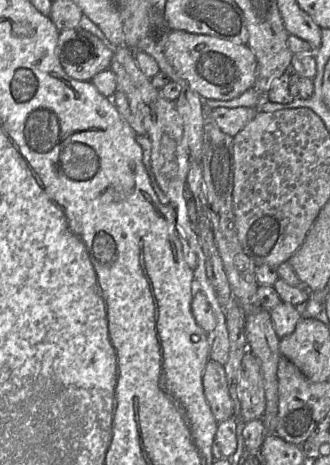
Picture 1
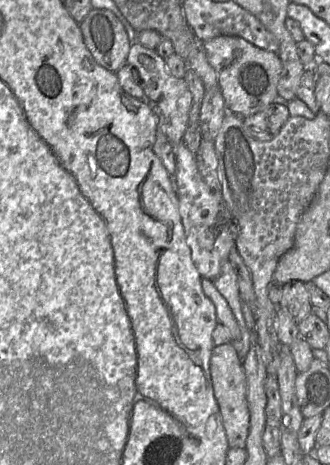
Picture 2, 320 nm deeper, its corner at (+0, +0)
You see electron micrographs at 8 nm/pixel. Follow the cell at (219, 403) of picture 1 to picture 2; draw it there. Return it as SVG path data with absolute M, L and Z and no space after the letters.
M232 343L214 346L210 359L210 375L223 427L230 448L245 448L250 427L246 376L237 350Z

